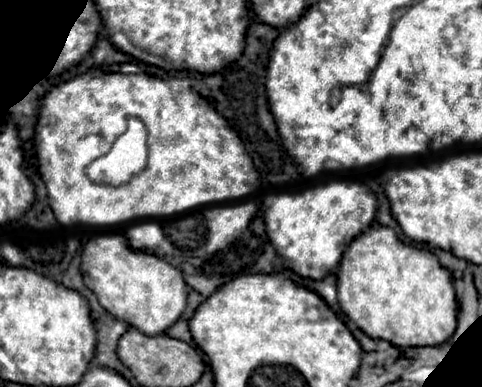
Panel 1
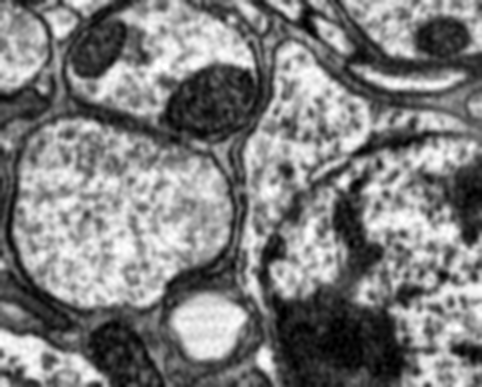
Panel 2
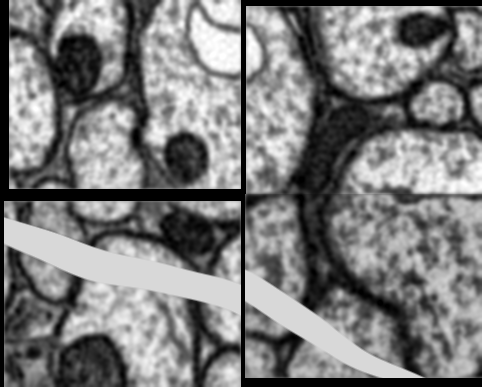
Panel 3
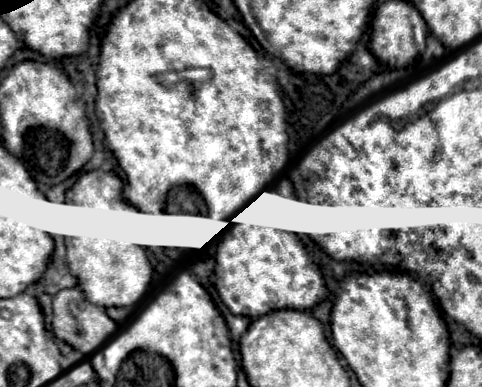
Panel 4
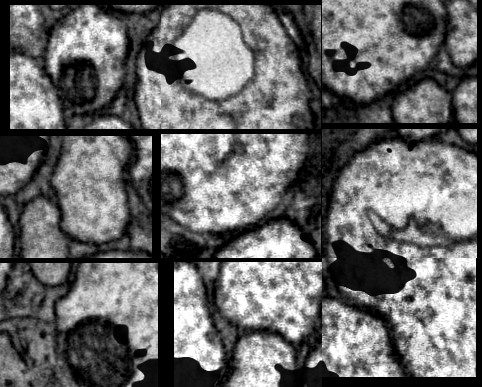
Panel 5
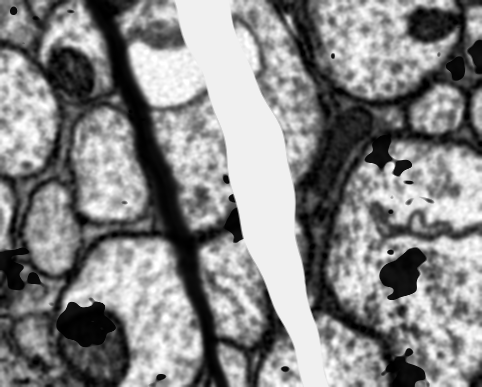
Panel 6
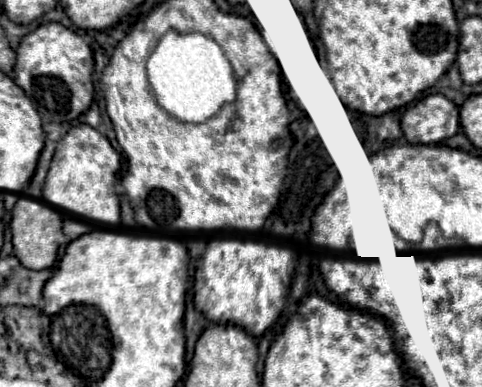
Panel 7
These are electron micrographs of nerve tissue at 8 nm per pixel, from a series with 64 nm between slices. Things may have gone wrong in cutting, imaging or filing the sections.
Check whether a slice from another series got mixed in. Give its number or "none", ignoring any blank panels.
2

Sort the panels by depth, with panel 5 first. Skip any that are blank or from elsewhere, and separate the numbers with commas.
5, 7, 6, 3, 1, 4

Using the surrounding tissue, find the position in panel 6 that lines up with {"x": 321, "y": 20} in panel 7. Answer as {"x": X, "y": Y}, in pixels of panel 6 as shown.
{"x": 313, "y": 12}

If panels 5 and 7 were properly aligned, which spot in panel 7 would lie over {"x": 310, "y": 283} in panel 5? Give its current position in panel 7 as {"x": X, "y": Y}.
{"x": 284, "y": 265}

